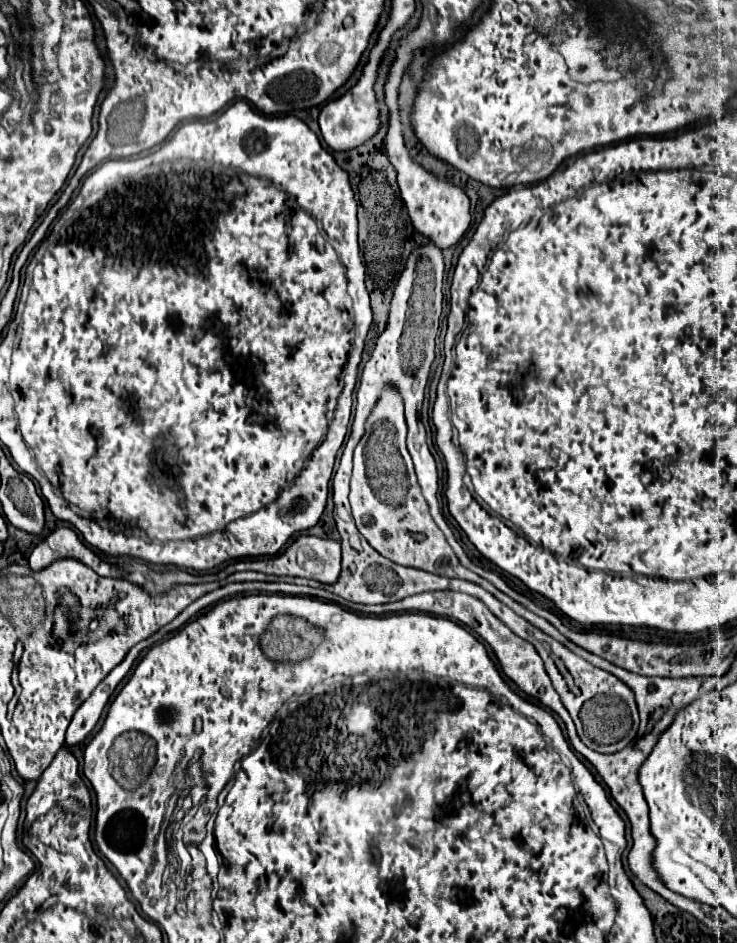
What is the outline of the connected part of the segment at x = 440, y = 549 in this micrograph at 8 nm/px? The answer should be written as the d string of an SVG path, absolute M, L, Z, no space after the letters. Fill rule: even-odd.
M387 390L381 394L377 406L373 408L365 426L365 436L357 444L355 458L353 458L355 466L353 466L349 500L359 532L381 556L389 558L391 562L419 568L419 570L429 570L431 574L439 574L447 578L463 578L469 582L477 582L479 586L489 590L497 600L507 604L513 612L517 612L519 616L523 616L525 620L529 620L533 626L539 628L541 616L529 612L525 606L517 604L507 594L499 592L491 582L461 566L453 548L449 548L443 532L431 520L427 500L421 494L411 456L405 448L405 436L407 436L407 424L403 418L403 402L393 390Z

